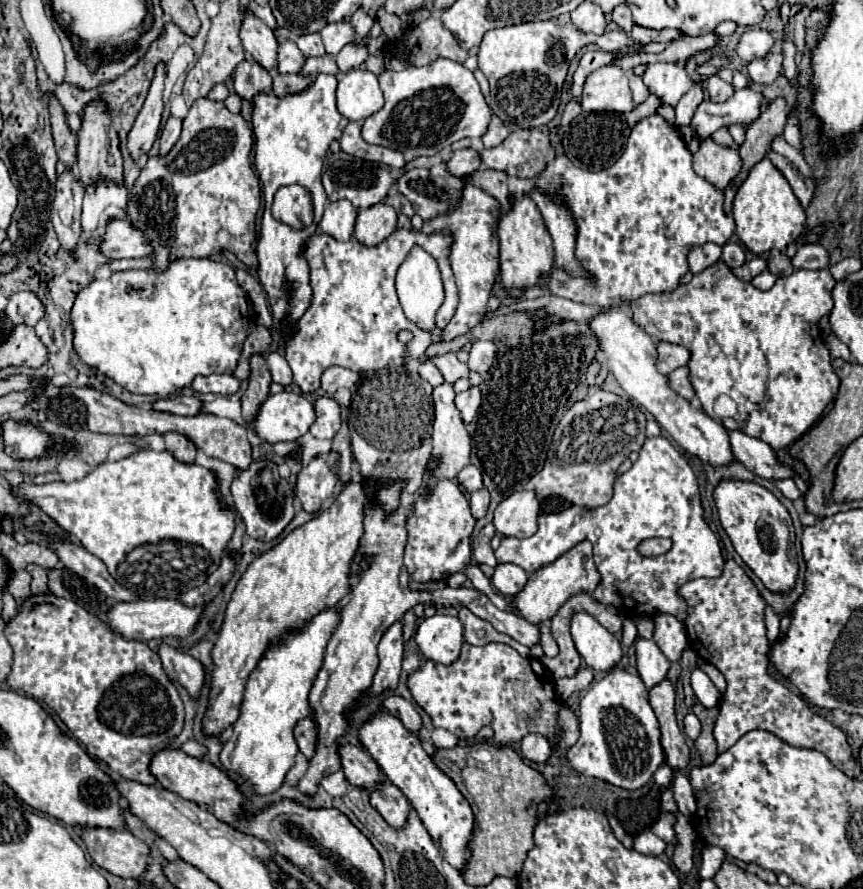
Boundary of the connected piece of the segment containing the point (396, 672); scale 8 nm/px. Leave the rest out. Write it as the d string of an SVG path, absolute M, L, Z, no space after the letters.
M396 621L380 639L378 657L380 665L374 675L374 683L370 687L370 697L378 697L386 689L396 689L400 677L402 663L402 623Z

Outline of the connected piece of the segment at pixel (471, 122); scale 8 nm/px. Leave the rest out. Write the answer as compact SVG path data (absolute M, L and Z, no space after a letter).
M436 59L424 67L410 65L398 73L384 71L380 75L380 89L386 105L364 121L362 139L372 145L396 149L406 161L436 155L464 137L482 137L490 123L490 109L472 71L450 59Z

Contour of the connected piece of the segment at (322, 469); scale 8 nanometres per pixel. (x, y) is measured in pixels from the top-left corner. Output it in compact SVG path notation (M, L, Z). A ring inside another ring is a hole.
M336 451L322 453L302 467L296 483L296 495L302 499L302 507L308 513L320 511L322 503L334 495L338 475L334 475L332 465L336 465L340 455Z

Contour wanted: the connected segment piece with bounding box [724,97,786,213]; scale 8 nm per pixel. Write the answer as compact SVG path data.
M778 97L774 99L766 111L760 115L758 121L754 121L746 129L746 141L740 147L740 157L742 157L742 171L728 183L724 191L724 211L732 211L732 201L738 191L738 187L746 181L750 169L764 159L766 151L770 149L770 143L782 135L786 125L786 99Z

